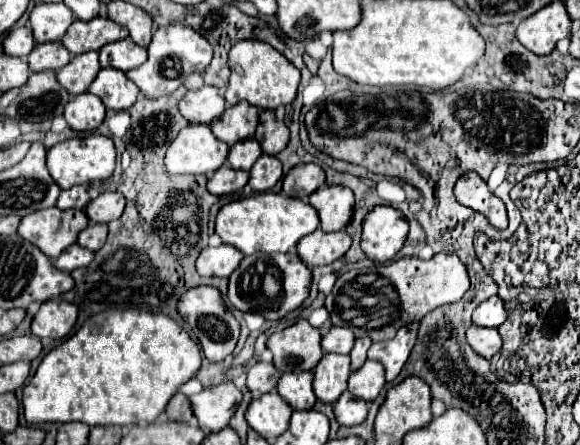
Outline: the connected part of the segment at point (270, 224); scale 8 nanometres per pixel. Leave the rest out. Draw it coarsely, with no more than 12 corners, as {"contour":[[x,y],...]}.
{"contour":[[268,191],[226,203],[222,243],[286,253],[316,231],[308,201]]}

